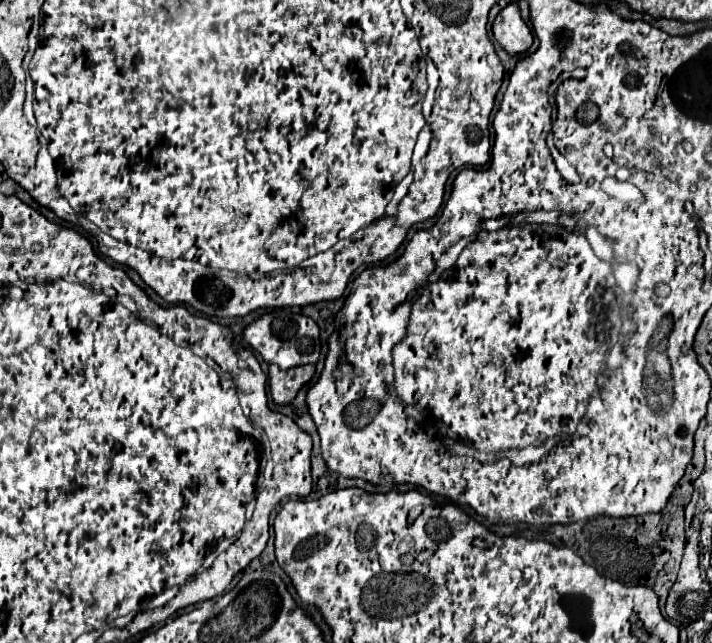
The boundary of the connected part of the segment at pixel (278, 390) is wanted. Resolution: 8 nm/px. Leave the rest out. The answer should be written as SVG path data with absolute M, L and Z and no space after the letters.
M279 366L269 368L269 384L275 404L289 404L295 400L297 392L313 378L315 366L297 366L289 370L281 370Z

